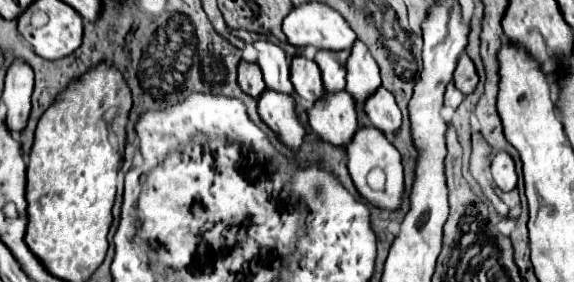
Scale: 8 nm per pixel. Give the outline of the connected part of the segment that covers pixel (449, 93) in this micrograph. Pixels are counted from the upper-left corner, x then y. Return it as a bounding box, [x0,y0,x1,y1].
[444,81,464,109]

